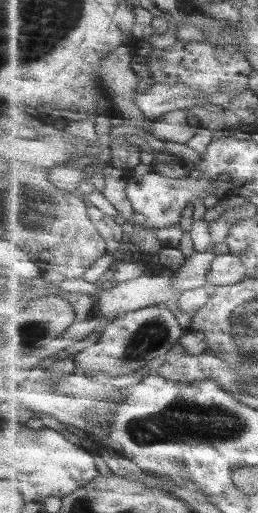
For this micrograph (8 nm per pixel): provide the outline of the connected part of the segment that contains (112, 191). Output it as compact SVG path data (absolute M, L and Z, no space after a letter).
M112 165L106 166L105 171L106 186L103 194L119 213L122 214L122 217L126 221L133 220L136 209L128 198L128 181L125 179L125 171L115 168Z

